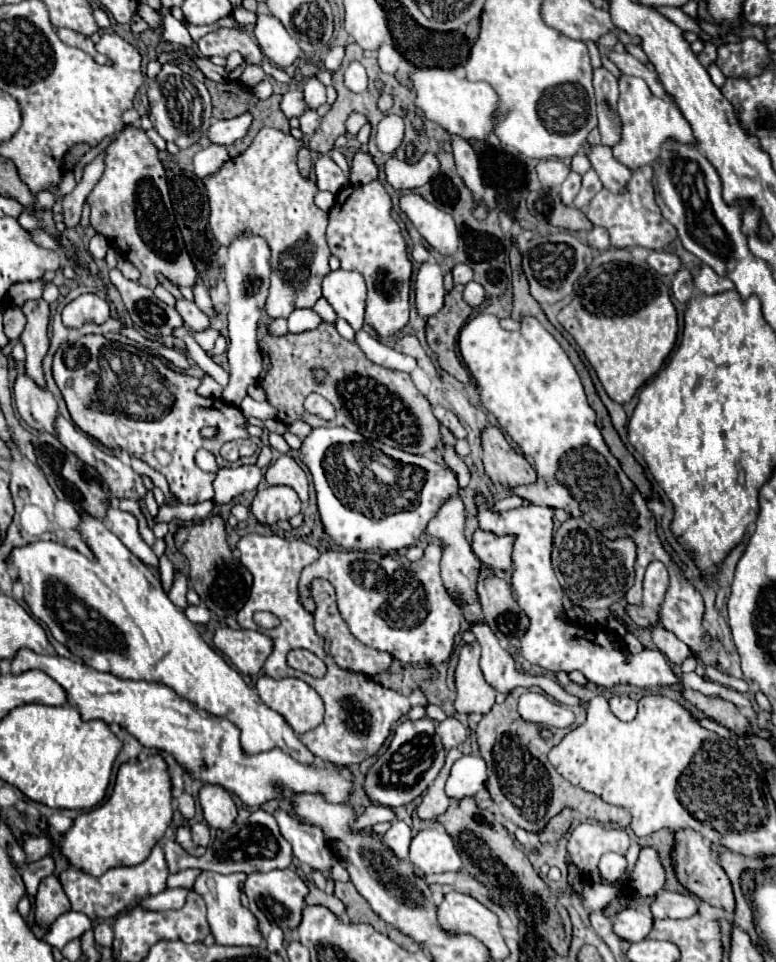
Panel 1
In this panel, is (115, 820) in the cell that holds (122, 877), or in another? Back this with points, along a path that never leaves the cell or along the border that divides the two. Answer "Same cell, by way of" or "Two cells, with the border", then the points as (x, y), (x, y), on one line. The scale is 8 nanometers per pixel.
Two cells, with the border (72, 865), (86, 873), (99, 877), (111, 870), (111, 868), (131, 867), (142, 864), (150, 856), (155, 844), (161, 843)

